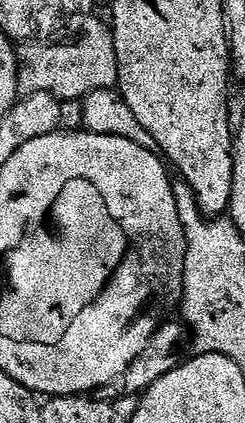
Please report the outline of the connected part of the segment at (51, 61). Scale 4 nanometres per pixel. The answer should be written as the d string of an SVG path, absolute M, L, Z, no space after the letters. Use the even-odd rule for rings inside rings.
M91 19L72 43L31 41L20 46L19 89L24 96L37 93L53 94L60 101L83 101L95 90L109 90L119 81L119 58L115 48L115 33L99 19Z

